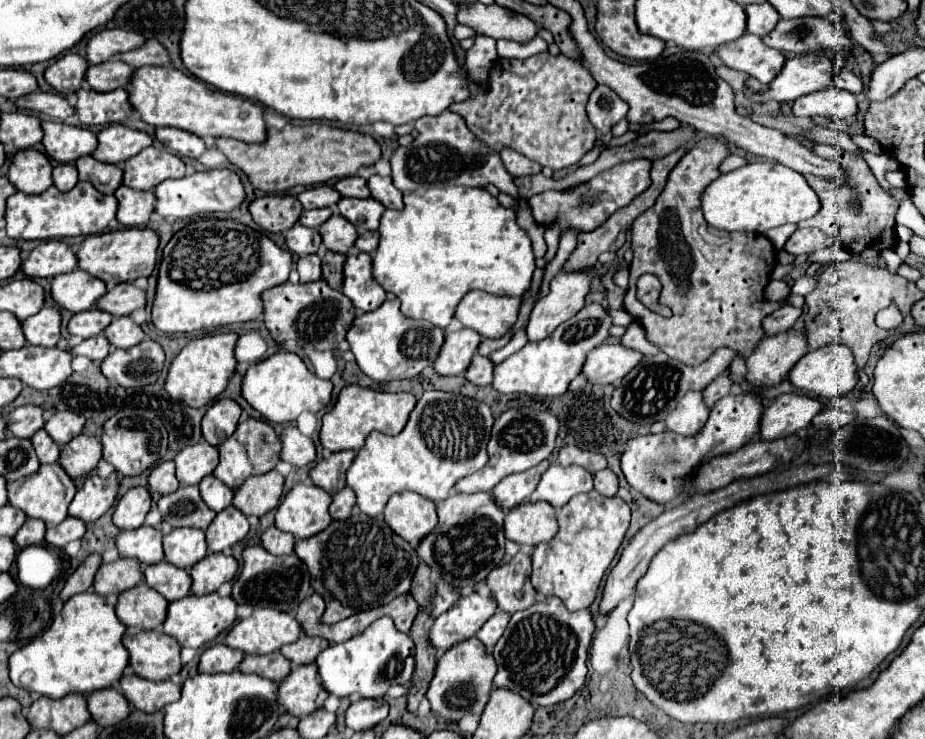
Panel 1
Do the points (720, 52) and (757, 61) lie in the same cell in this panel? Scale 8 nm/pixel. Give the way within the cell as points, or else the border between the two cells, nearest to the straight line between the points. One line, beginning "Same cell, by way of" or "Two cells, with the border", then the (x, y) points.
Same cell, by way of (739, 58)

